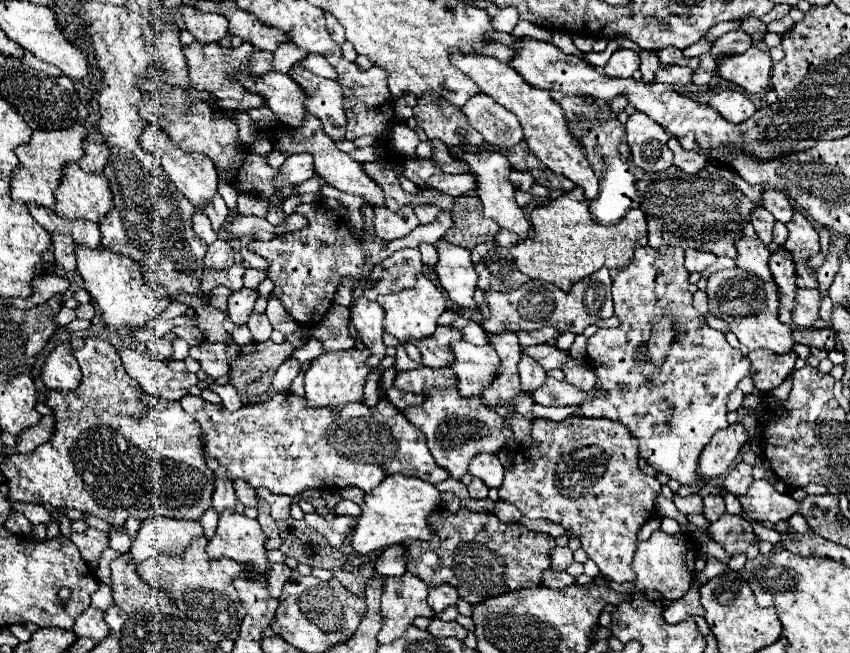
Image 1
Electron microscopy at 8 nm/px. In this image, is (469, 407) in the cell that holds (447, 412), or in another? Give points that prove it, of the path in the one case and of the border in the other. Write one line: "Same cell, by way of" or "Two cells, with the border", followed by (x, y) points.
Same cell, by way of (458, 411)

